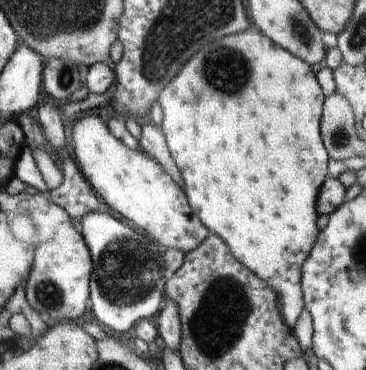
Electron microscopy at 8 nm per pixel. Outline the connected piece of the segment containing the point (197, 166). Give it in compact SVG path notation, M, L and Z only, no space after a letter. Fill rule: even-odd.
M253 25L243 33L229 35L229 37L217 39L213 43L207 43L191 61L187 61L181 67L179 73L173 77L173 81L165 86L165 89L161 91L161 95L157 97L163 111L163 121L159 126L165 136L171 157L179 168L182 182L185 183L184 192L187 195L187 201L190 203L191 211L197 215L197 219L201 220L201 223L207 227L211 234L221 237L225 245L229 247L231 255L243 267L253 271L263 283L269 285L273 291L277 291L282 319L292 330L295 323L297 323L297 319L301 317L303 309L305 309L300 288L301 266L311 253L313 243L316 242L317 235L319 235L317 195L319 195L321 185L329 176L327 165L330 157L325 145L323 145L321 131L319 131L319 119L322 118L325 98L311 66L306 61L291 55L289 51L285 51L285 49L273 43Z

